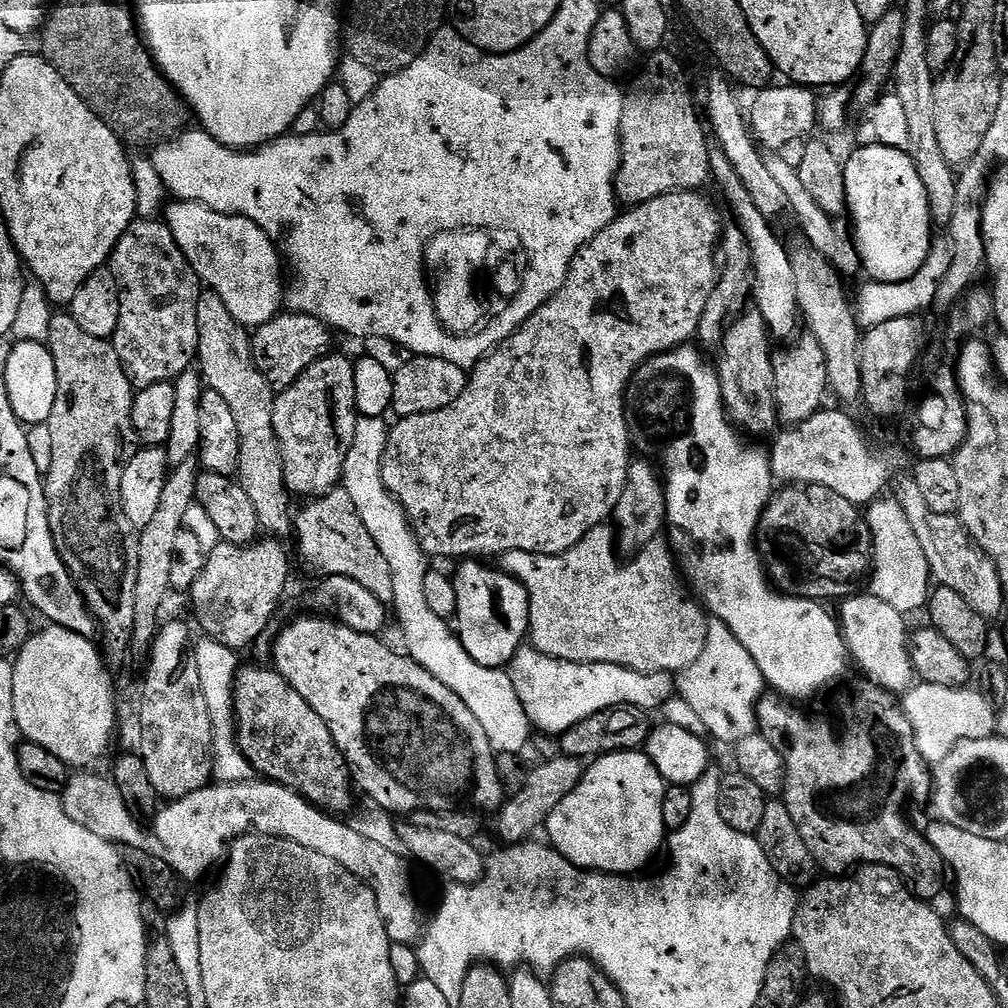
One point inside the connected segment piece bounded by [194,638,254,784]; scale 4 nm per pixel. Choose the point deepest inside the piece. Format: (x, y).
(217, 665)

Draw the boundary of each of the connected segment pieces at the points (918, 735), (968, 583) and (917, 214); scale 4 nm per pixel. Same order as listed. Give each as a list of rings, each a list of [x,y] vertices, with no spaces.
[[[920,682],[903,693],[902,703],[904,713],[910,722],[912,733],[916,739],[918,754],[922,754],[922,758],[930,766],[941,764],[946,758],[946,754],[950,754],[950,750],[954,750],[954,746],[960,744],[963,740],[986,738],[996,731],[997,709],[980,692],[968,686],[951,688],[950,686],[938,686],[937,684]]]
[[[914,478],[901,482],[898,499],[906,518],[910,518],[910,526],[919,545],[922,546],[931,577],[941,587],[957,591],[985,619],[994,620],[1004,608],[1006,586],[998,578],[997,568],[992,560],[973,542],[959,515],[936,514],[934,510],[930,510],[930,505],[926,498],[922,498],[918,482]]]
[[[869,142],[865,148],[858,149],[849,160],[845,159],[843,166],[848,212],[852,216],[851,231],[860,255],[861,269],[865,273],[869,272],[872,275],[869,277],[878,284],[897,284],[910,279],[924,265],[934,243],[934,225],[928,209],[926,186],[922,186],[922,178],[918,178],[918,170],[912,157],[903,148]]]

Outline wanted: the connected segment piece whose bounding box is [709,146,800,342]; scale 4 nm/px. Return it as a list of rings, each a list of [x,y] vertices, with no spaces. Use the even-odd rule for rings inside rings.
[[[713,147],[709,154],[709,170],[711,172],[711,179],[716,182],[717,186],[720,187],[720,192],[724,195],[724,200],[728,203],[728,208],[732,211],[732,216],[734,219],[735,227],[740,228],[742,230],[742,234],[746,238],[746,242],[750,246],[750,254],[752,255],[752,295],[751,299],[754,301],[754,307],[761,312],[762,318],[765,319],[765,326],[768,331],[771,333],[771,339],[773,341],[778,342],[778,340],[788,340],[791,341],[793,339],[792,331],[796,328],[796,320],[798,324],[798,317],[800,316],[800,307],[798,306],[798,294],[794,290],[794,270],[790,267],[790,258],[788,257],[788,249],[786,247],[785,241],[780,241],[778,237],[776,237],[776,232],[774,229],[773,221],[767,220],[766,218],[762,218],[762,213],[758,210],[758,206],[754,206],[754,198],[750,198],[750,190],[746,190],[746,186],[742,182],[742,178],[738,178],[738,170],[734,170],[734,166],[730,164],[730,158],[726,158],[726,154],[720,147]]]

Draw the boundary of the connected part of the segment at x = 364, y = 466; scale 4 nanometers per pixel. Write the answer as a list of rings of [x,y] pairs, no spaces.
[[[360,416],[357,419],[354,442],[350,446],[350,454],[346,454],[342,487],[350,494],[354,506],[358,506],[358,518],[362,518],[366,530],[370,530],[370,538],[374,538],[378,550],[382,550],[382,558],[386,558],[390,566],[390,574],[394,574],[391,605],[395,619],[397,616],[404,627],[403,647],[414,662],[430,670],[430,674],[434,674],[442,686],[450,686],[450,690],[454,690],[454,694],[458,694],[458,698],[470,706],[474,718],[482,722],[482,730],[486,730],[486,738],[490,738],[493,752],[523,753],[527,744],[529,747],[528,735],[533,735],[534,727],[519,701],[509,673],[504,668],[487,668],[474,662],[474,658],[466,654],[459,635],[450,627],[449,621],[438,618],[438,614],[431,612],[430,605],[426,603],[426,574],[430,570],[430,558],[418,542],[408,513],[390,494],[382,478],[389,431],[389,421],[383,416]]]

